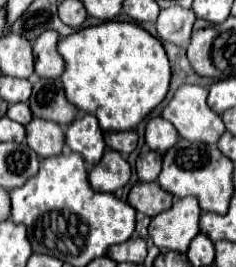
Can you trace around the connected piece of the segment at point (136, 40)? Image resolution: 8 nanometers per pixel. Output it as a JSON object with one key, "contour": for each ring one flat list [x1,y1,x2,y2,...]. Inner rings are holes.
{"contour":[[107,21,79,29,59,41,59,53,67,63,61,77,67,99,77,109,95,115,103,131,137,127,167,97,171,79,167,53,161,41,137,23]]}

